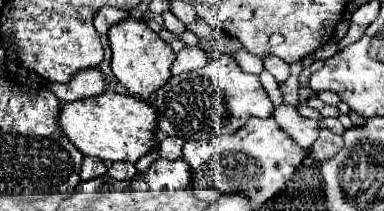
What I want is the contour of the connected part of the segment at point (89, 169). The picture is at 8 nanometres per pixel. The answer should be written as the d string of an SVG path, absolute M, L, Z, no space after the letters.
M84 156L84 162L82 162L82 170L80 170L80 176L82 180L90 180L94 176L100 176L106 172L106 166L102 160L98 158L92 158L92 156Z

